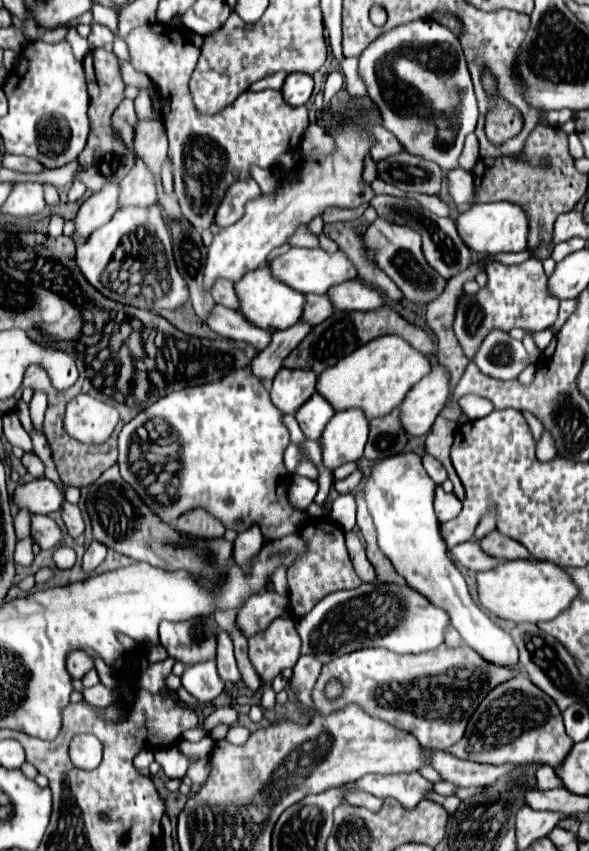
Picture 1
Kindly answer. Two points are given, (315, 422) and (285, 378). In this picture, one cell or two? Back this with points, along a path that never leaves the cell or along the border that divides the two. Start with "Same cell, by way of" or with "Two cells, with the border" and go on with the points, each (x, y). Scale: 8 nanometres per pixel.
Two cells, with the border (293, 414), (296, 414), (300, 405), (306, 403), (315, 392)

